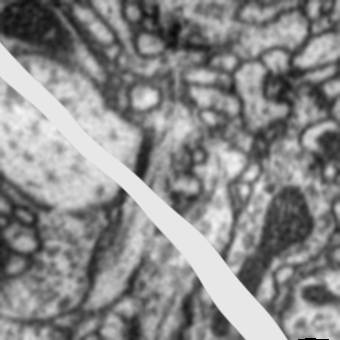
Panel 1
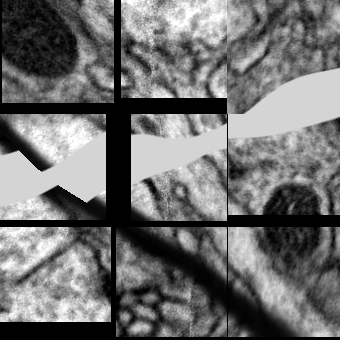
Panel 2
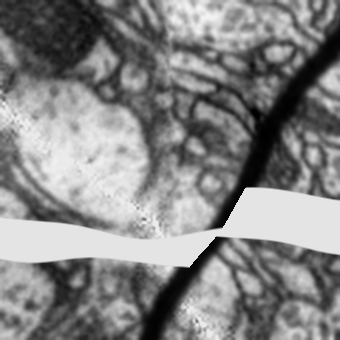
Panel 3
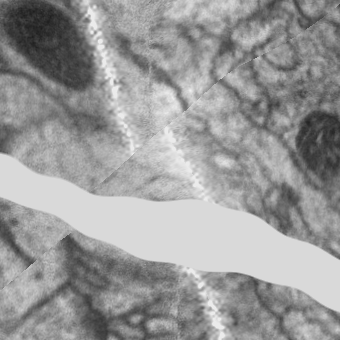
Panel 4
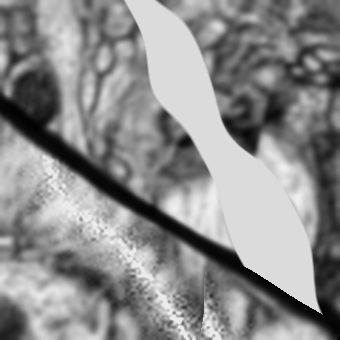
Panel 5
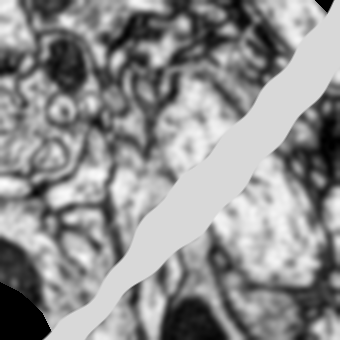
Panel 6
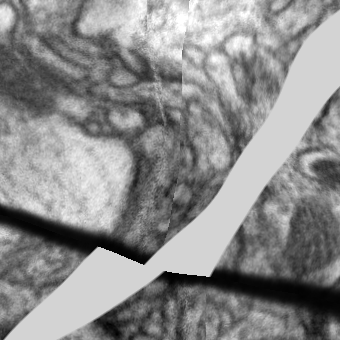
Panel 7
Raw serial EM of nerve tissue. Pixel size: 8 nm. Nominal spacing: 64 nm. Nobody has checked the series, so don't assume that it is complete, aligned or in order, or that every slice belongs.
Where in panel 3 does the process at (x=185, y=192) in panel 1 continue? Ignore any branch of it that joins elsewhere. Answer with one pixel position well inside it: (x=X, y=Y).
(x=212, y=185)

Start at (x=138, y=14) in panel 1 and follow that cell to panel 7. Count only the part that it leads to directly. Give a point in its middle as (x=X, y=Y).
(x=87, y=46)

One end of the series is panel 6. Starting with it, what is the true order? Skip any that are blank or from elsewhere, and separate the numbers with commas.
6, 4, 2, 5, 3, 7, 1

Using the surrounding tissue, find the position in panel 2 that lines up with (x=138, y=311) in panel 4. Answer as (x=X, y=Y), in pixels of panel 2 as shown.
(x=151, y=290)

